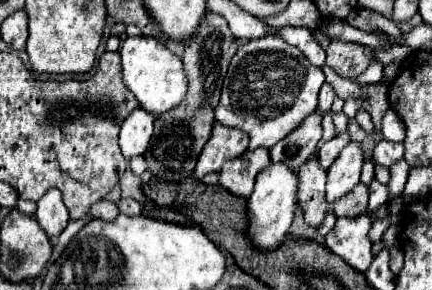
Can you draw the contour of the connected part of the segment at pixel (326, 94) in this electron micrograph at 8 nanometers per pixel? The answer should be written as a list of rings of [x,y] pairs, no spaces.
[[[326,82],[326,84],[322,86],[322,90],[320,90],[320,104],[318,104],[318,106],[320,106],[322,110],[328,112],[328,110],[332,108],[332,100],[334,100],[334,96],[336,96],[336,92],[334,92],[332,84]]]

